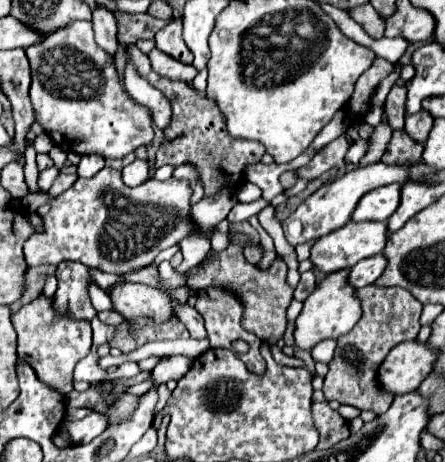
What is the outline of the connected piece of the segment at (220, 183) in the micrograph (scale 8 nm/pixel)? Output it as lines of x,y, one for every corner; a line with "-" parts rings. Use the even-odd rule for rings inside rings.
129,44
131,60
137,66
139,74
153,84
157,90
165,94
165,98
173,106
173,120
169,128
165,130
165,142
161,150
157,152
157,166
173,164
179,166
183,162
191,162
199,168
201,182
205,186
205,196
213,196
221,188
239,186
243,180
243,168
249,164
257,164
261,156
265,154
265,148
255,140
239,140
231,138
227,132
227,124
223,120
223,114
219,112
219,106
215,100
207,98
204,93
198,92
190,84
183,81
169,80
163,76
157,76
143,52
137,50
135,44

